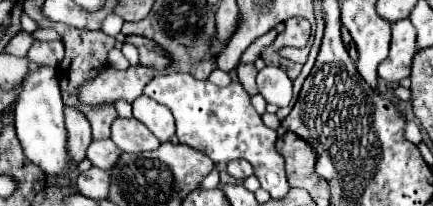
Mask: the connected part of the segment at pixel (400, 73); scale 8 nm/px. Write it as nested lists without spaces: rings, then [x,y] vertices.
[[[409,19],[391,25],[389,57],[379,65],[379,77],[389,83],[399,83],[411,73],[411,59],[417,53],[417,31]]]

